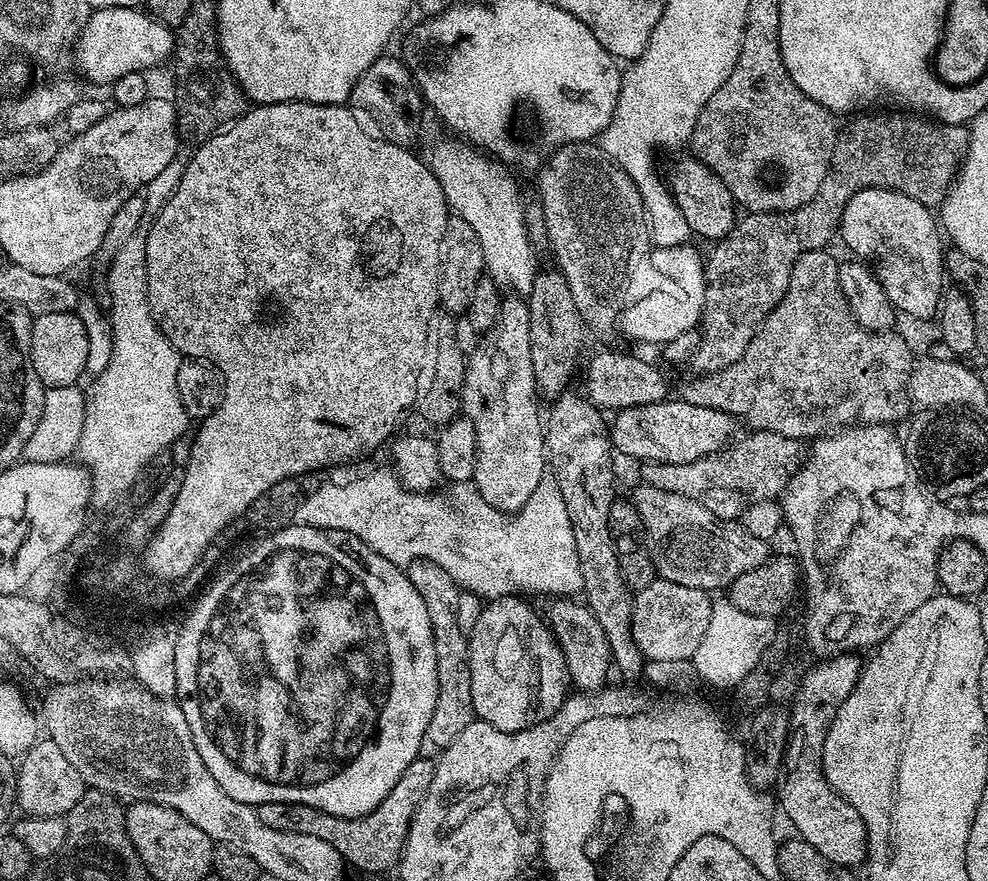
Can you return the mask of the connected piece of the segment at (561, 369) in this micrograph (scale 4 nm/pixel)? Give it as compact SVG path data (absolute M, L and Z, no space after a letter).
M560 270L537 271L532 289L526 293L528 321L530 322L530 362L537 389L551 398L565 391L564 383L576 368L580 356L580 343L584 340L586 325L574 302L568 279Z

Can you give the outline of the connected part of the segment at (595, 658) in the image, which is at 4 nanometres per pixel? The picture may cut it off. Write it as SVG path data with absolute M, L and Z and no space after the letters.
M556 598L551 601L552 604L548 608L548 616L546 615L546 623L553 636L556 637L556 642L560 646L560 652L564 656L564 661L568 667L568 675L571 683L575 685L577 689L585 692L595 692L598 688L605 687L606 681L604 680L608 676L608 664L613 663L612 659L612 647L608 645L608 636L602 630L602 626L596 620L595 614L592 613L591 608L587 603L580 602L572 598Z

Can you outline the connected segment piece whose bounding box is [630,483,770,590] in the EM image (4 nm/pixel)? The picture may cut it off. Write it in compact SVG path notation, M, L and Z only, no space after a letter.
M641 483L639 487L640 489L630 496L630 500L636 506L639 527L644 527L644 540L648 543L647 559L654 572L656 568L655 575L659 579L705 590L720 587L723 589L725 586L731 586L742 574L746 574L746 570L754 570L770 559L769 541L754 537L740 522L718 517L710 510L706 510L706 506L682 494L674 494L670 490L658 490L645 483Z

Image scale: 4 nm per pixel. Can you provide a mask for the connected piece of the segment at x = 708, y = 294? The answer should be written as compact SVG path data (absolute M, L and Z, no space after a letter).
M872 114L857 115L857 120L849 126L848 132L839 133L836 148L832 151L832 166L814 199L801 208L791 208L788 212L748 212L745 220L743 217L732 231L713 247L716 249L706 256L704 310L698 325L701 342L690 363L692 368L697 368L697 373L720 372L721 369L730 367L738 358L742 358L748 343L758 335L757 329L761 327L762 321L784 296L792 273L792 263L802 253L827 245L827 240L839 229L840 215L844 213L846 202L855 192L861 192L863 188L889 188L892 192L901 192L929 206L943 204L957 175L956 159L959 156L961 159L962 156L961 129L956 126L944 127L912 114L868 115Z

